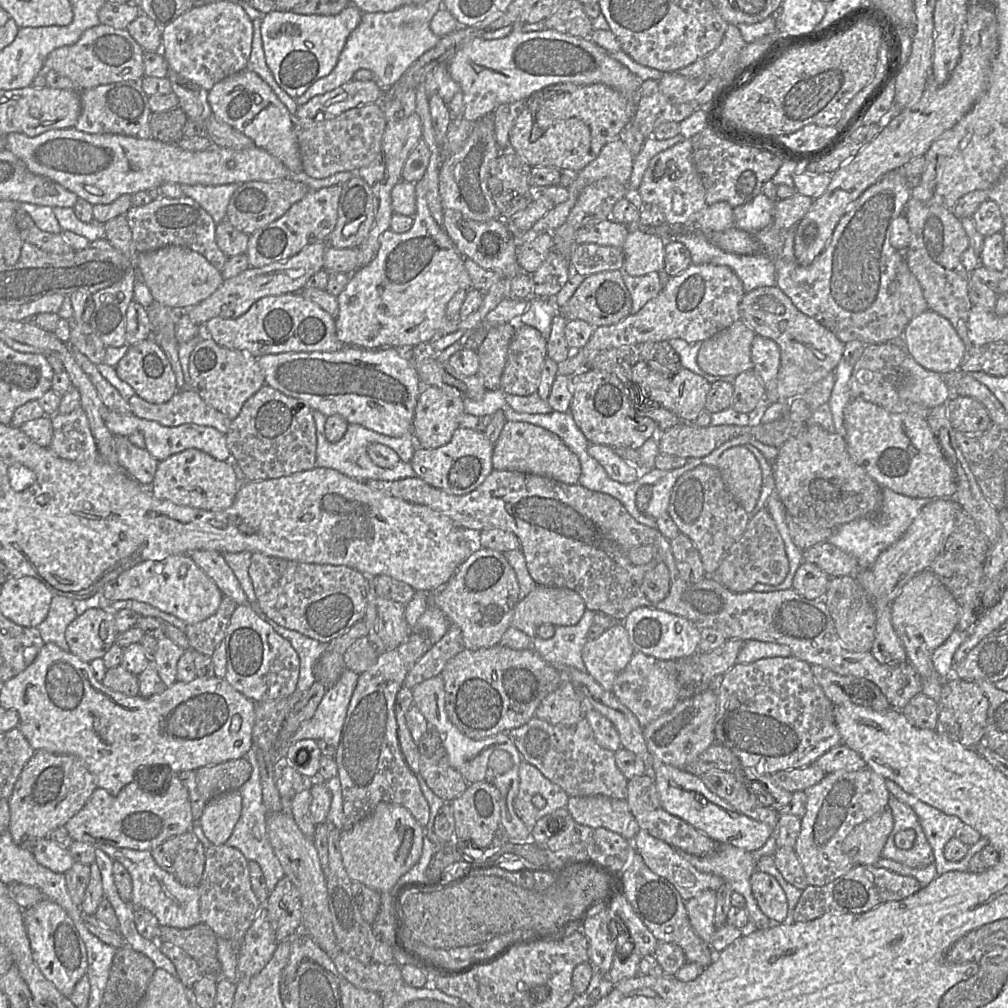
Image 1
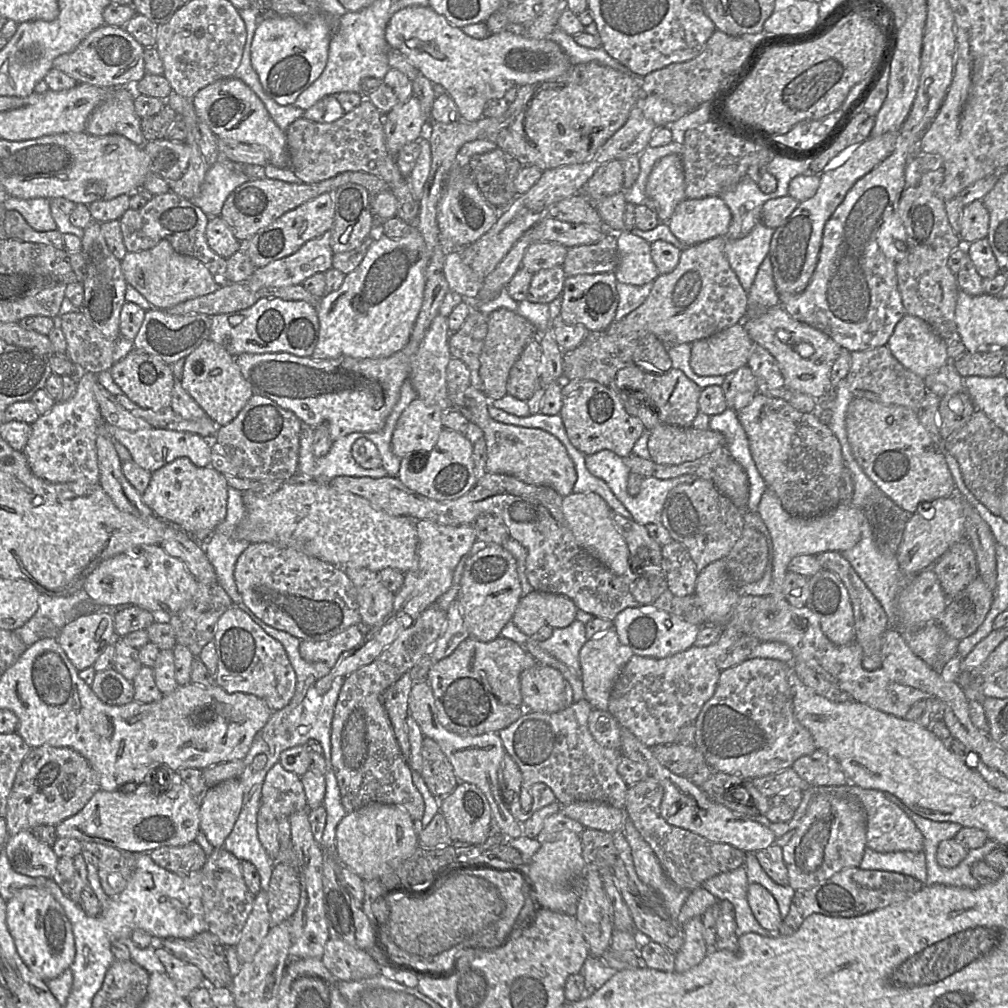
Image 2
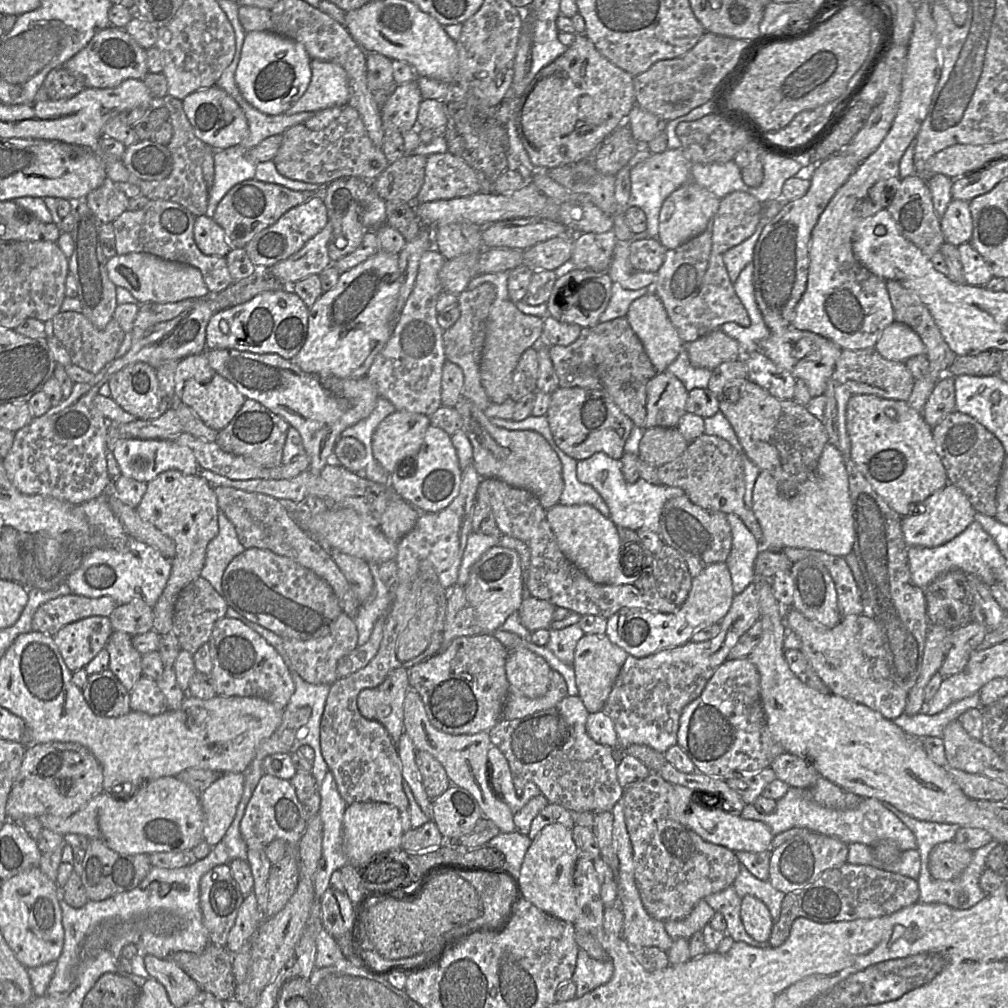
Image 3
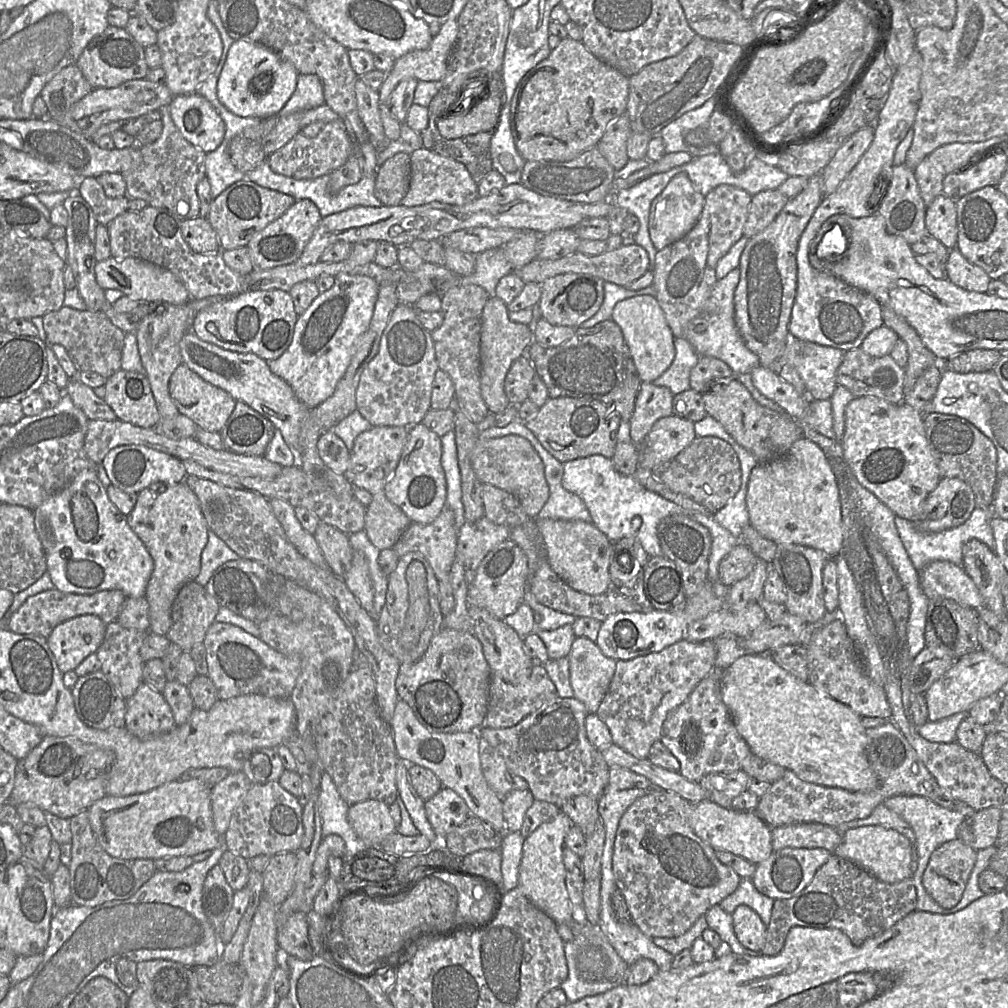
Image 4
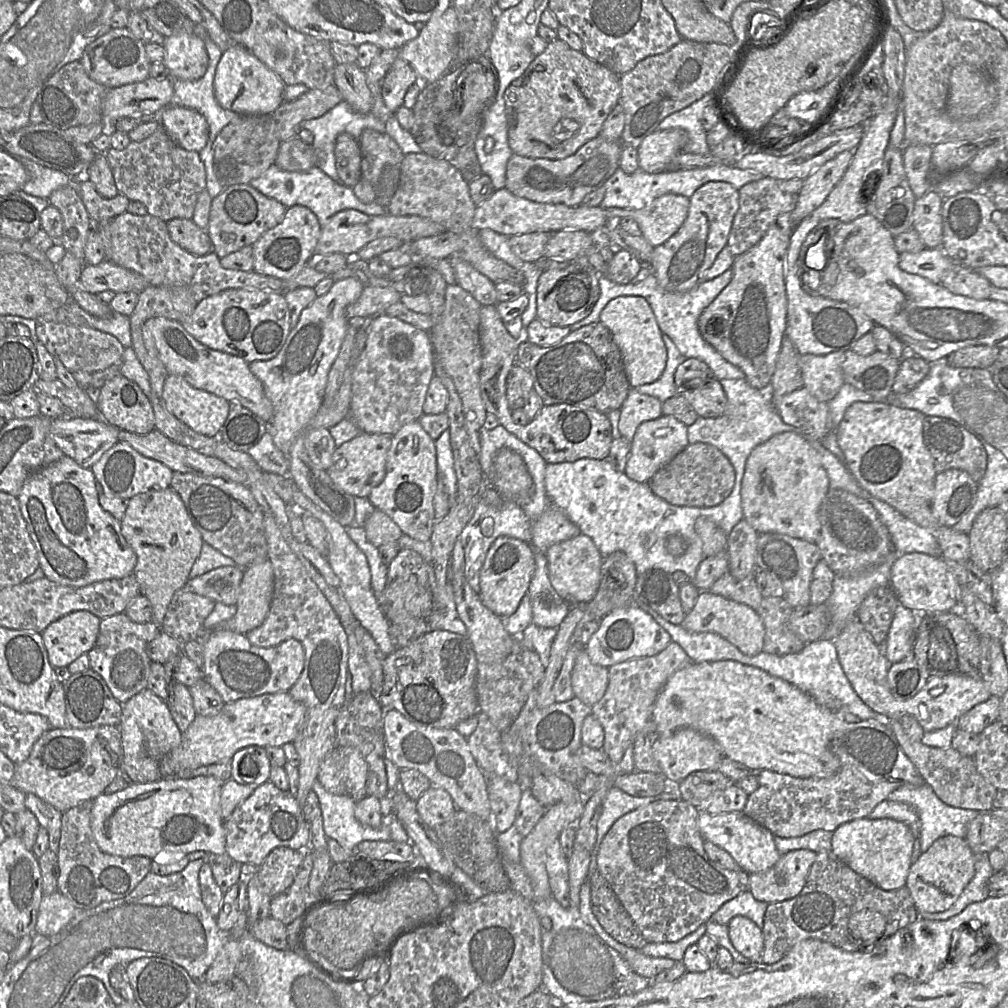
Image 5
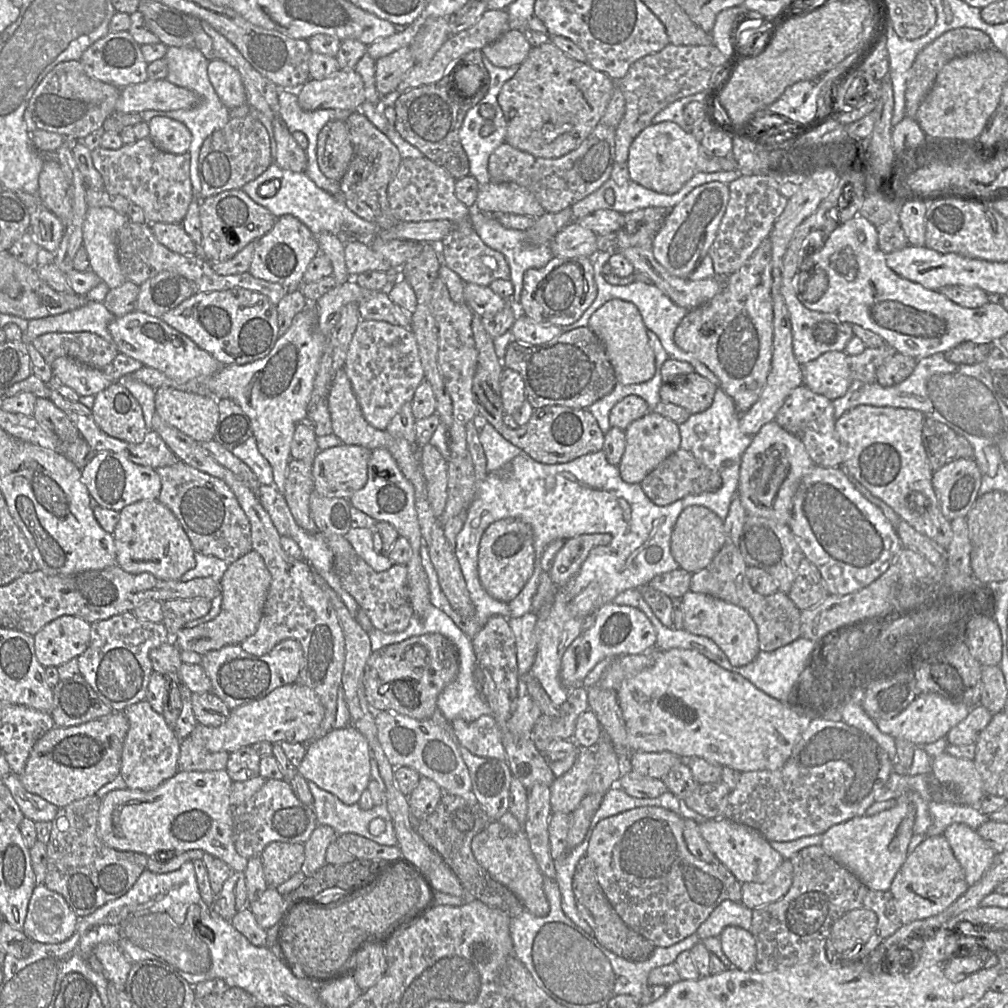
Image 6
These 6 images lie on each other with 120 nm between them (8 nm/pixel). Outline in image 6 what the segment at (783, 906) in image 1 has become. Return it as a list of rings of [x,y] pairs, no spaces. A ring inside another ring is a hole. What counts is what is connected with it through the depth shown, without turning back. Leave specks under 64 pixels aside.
[[[727,926],[719,938],[722,951],[734,968],[745,972],[755,968],[757,949],[750,931],[737,926]]]

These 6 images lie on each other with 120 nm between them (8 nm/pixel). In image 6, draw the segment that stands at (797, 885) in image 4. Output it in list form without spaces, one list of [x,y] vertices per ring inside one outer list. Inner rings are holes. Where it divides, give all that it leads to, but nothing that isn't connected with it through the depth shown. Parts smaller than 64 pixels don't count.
[[[784,859],[775,873],[764,883],[742,883],[742,901],[753,910],[776,902],[789,891],[793,880],[793,866],[790,859]]]

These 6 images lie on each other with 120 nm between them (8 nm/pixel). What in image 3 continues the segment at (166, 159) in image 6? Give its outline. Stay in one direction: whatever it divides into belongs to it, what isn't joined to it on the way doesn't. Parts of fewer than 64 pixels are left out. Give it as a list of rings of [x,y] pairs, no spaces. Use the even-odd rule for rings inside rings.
[[[165,95],[157,103],[161,103],[169,112],[169,122],[173,128],[173,135],[167,147],[173,160],[173,168],[170,175],[162,180],[141,180],[138,187],[141,195],[149,200],[162,199],[178,203],[187,208],[195,216],[202,216],[207,213],[209,188],[203,178],[202,166],[207,146],[194,133],[193,127],[189,122],[184,109],[182,100]]]

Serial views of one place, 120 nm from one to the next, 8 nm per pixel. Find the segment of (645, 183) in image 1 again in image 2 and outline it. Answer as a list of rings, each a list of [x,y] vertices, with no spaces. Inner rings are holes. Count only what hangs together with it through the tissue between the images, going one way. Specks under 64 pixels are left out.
[[[670,154],[656,163],[646,183],[646,194],[654,202],[660,221],[667,223],[678,204],[687,198],[680,155]]]

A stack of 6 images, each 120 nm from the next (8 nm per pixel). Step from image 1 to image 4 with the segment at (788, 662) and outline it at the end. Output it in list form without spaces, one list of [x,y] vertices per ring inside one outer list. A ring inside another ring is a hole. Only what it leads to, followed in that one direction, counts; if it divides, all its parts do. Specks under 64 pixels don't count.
[[[714,669],[688,698],[666,718],[660,740],[680,763],[679,773],[692,782],[705,775],[740,771],[751,750],[737,731],[721,695],[721,678],[725,669]]]

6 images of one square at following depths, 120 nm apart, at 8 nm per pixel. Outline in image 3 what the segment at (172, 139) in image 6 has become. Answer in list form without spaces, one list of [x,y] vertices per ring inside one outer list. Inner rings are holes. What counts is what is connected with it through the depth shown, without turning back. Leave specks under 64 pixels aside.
[[[217,85],[187,95],[183,100],[184,112],[195,135],[214,151],[240,143],[248,134],[246,116],[237,102]]]

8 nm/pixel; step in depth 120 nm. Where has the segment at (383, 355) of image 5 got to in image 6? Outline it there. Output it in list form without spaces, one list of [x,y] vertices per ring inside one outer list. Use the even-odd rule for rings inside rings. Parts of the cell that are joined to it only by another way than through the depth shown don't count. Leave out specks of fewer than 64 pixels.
[[[360,321],[348,347],[344,370],[364,419],[380,430],[386,429],[404,403],[411,402],[416,388],[424,381],[414,333],[385,321]]]

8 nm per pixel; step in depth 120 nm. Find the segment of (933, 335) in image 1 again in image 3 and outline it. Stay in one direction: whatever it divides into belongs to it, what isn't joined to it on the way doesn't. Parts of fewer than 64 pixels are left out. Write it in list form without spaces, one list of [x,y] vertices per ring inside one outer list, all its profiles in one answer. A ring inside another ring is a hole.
[[[893,322],[884,329],[874,348],[883,358],[902,363],[925,354],[925,345],[919,335],[899,322]]]

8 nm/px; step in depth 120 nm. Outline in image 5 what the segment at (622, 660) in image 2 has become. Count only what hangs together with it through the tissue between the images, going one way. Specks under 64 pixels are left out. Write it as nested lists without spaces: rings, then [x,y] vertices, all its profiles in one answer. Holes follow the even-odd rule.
[[[580,645],[571,673],[571,684],[575,697],[588,706],[593,706],[604,695],[609,681],[609,670],[591,662]]]

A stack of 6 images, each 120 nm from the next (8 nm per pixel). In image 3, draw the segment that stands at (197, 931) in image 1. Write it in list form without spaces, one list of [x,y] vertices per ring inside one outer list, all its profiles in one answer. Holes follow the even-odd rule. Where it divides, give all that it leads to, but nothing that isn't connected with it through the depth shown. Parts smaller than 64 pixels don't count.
[[[212,942],[203,951],[178,951],[170,955],[199,985],[201,993],[210,993],[221,1001],[234,998],[233,954]]]

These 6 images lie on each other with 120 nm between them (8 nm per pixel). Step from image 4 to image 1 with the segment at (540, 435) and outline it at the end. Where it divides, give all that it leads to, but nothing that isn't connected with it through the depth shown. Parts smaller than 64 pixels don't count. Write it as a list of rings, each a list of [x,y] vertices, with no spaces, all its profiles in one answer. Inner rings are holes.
[[[583,370],[568,377],[572,389],[569,413],[589,443],[638,450],[646,440],[659,432],[654,420],[635,413],[627,388],[614,374]]]

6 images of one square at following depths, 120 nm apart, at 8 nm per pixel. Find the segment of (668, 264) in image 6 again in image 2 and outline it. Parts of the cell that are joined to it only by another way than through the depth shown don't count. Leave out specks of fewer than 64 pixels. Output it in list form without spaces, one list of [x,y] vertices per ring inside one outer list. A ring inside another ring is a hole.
[[[748,210],[742,217],[732,217],[726,234],[717,236],[681,251],[680,260],[676,268],[668,274],[660,274],[653,281],[653,288],[645,302],[636,310],[620,321],[614,321],[605,330],[611,336],[625,336],[639,331],[653,334],[666,346],[675,346],[683,343],[692,344],[695,341],[708,338],[732,325],[742,323],[748,308],[747,292],[741,286],[737,275],[732,270],[724,254],[727,242],[741,239],[761,222],[761,210]]]

